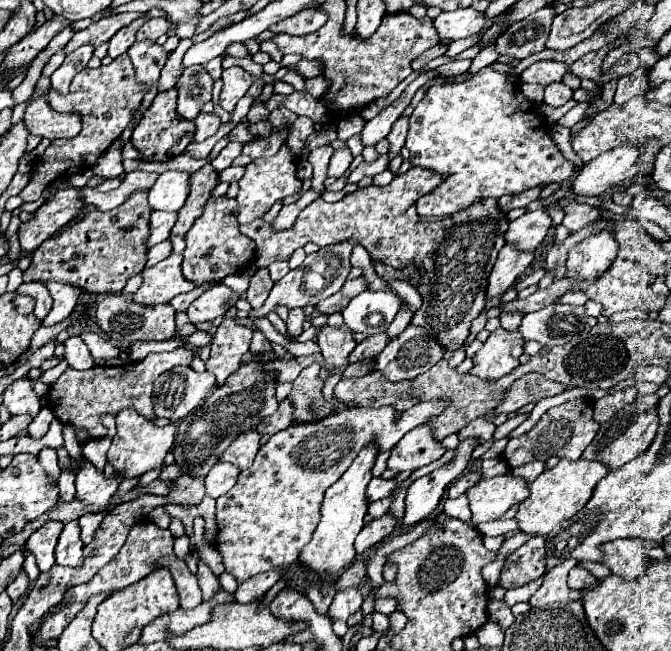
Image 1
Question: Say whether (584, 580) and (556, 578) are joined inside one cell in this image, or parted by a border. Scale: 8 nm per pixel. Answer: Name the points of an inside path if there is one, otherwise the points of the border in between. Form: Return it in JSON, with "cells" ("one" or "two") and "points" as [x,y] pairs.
{"cells":"two","points":[[580,564],[574,566],[574,568],[572,568],[569,571],[567,583],[570,588],[581,591]]}

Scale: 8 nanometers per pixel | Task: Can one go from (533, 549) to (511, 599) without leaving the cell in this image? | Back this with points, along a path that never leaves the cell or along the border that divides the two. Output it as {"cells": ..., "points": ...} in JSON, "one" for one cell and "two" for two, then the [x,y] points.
{"cells":"two","points":[[507,589],[519,588],[520,586],[524,586],[524,584],[527,584],[532,580],[537,580],[538,578],[540,578],[540,576],[544,575]]}

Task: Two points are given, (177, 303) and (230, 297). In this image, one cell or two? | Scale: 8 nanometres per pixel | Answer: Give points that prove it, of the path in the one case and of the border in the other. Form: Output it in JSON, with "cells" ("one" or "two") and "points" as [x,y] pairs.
{"cells":"two","points":[[185,312],[196,298],[200,298],[204,292],[210,290],[212,286],[216,286],[218,282]]}

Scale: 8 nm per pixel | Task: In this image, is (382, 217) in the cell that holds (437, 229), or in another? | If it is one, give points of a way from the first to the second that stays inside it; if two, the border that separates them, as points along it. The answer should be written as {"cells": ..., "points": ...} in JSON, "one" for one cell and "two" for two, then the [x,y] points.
{"cells":"one","points":[[401,238]]}

